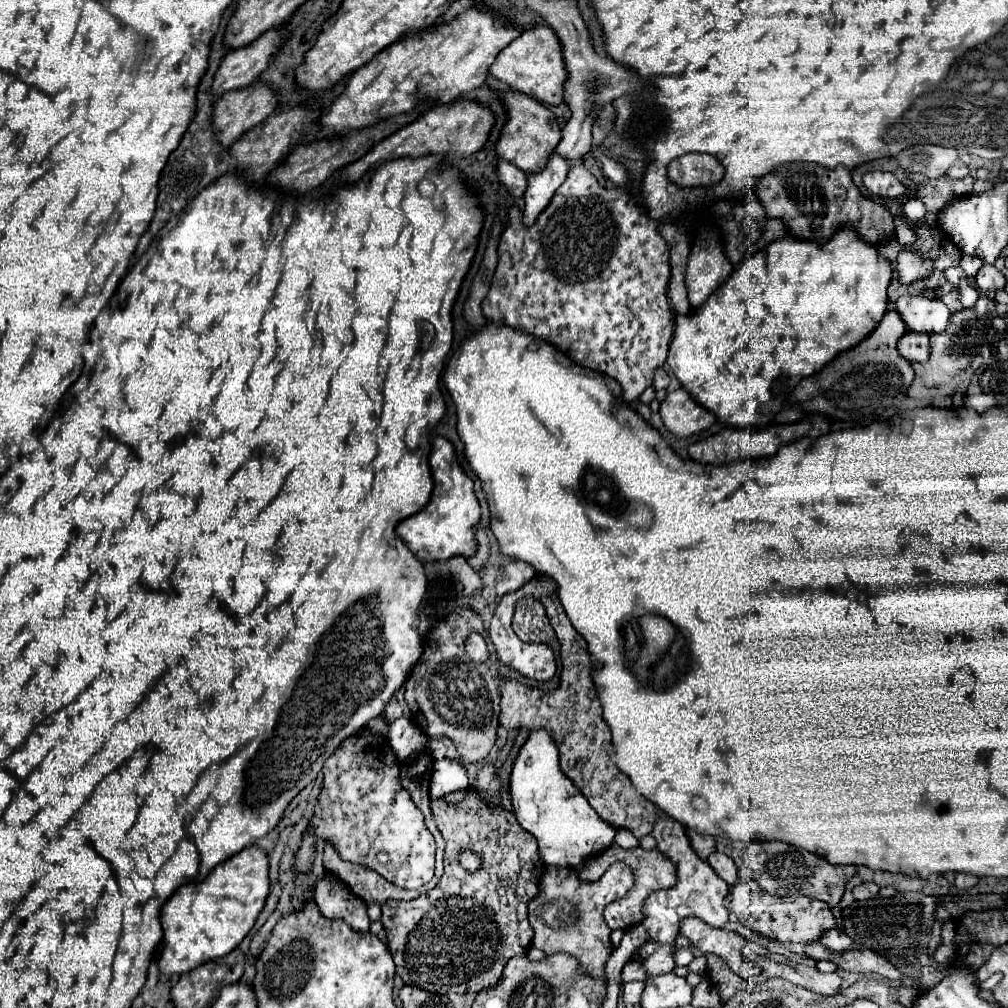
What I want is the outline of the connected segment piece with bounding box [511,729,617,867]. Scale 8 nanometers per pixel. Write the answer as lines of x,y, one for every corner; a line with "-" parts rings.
537,729
521,747
511,773
511,801
519,825
537,839
539,855
557,867
579,867
589,857
603,853
617,833
603,821
581,795
581,791
561,773
559,753
553,739

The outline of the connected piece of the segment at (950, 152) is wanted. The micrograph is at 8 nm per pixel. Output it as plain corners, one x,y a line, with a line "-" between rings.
913,145
895,155
905,171
921,173
929,179
945,175
945,171
957,161
957,151
941,145

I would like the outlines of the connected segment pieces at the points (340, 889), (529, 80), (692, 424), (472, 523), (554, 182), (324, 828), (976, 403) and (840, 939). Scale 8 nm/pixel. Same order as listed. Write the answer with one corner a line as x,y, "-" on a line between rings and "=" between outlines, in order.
325,875
317,883
315,903
321,909
323,917
341,919
351,929
359,929
357,933
367,933
369,931
367,905
359,897
349,893
349,889
343,883
339,883
335,877
=
539,25
535,29
525,29
515,41
511,41
493,61
491,75
499,81
507,83
511,89
525,93
541,103
547,105
561,105
563,103
563,89
567,81
565,59
561,53
559,37
553,29
=
685,389
667,393
659,413
665,427
675,437
689,437
715,423
715,415
709,413
705,407
697,405
697,401
693,401
693,397
=
445,437
433,439
429,463
435,481
431,501
419,513
401,521
395,531
421,563
439,563
457,555
465,559
473,557
477,553
475,527
481,519
481,507
473,491
473,481
463,473
461,465
457,463
455,449
=
551,155
547,167
541,173
529,173
529,185
525,191
525,209
523,209
523,225
529,227
533,225
533,221
537,221
537,217
541,215
541,211
549,205
549,201
553,199
553,193
563,185
565,177
567,177
567,161
559,155
=
361,729
345,739
323,765
323,789
293,867
301,873
309,873
313,867
315,841
323,839
335,845
343,861
373,869
401,889
419,889
425,885
433,877
435,841
423,823
421,811
403,789
399,771
401,763
385,735
=
967,395
965,399
965,407
973,407
975,411
985,411
989,407
995,407
997,401
993,395
=
829,929
827,933
823,933
821,945
825,945
827,949
833,949
833,951
837,951
837,953
851,949
849,935
845,935
843,931
837,931
837,929

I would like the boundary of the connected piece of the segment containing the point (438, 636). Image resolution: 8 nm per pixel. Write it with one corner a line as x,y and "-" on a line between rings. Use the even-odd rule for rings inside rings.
457,609
455,613
437,621
433,629
423,637
423,655
415,665
411,677
405,683
405,701
411,709
415,723
429,737
449,737
463,763
483,761
495,745
497,717
499,717
499,693
497,677
519,679
517,671
501,665
495,655
495,647
487,636
491,660
488,663
473,663
465,657
465,639
471,631
477,631
486,640
486,630
479,615
471,609
-
429,637
435,645
429,645

